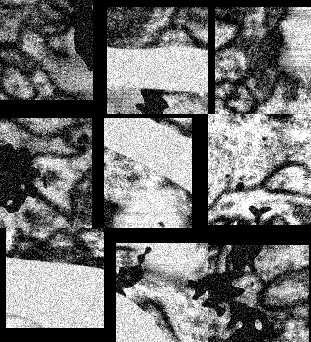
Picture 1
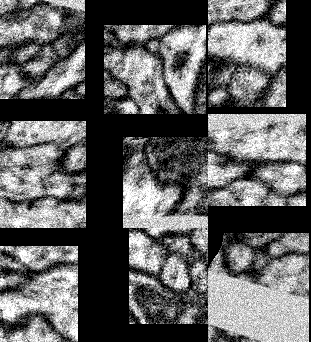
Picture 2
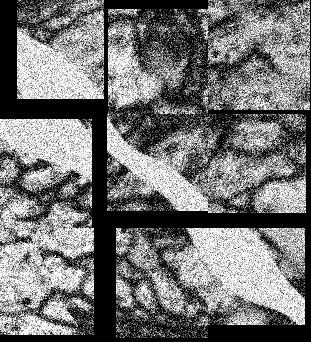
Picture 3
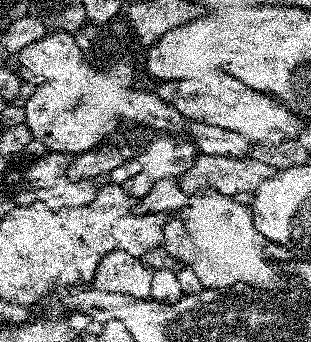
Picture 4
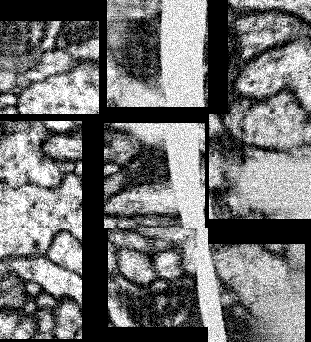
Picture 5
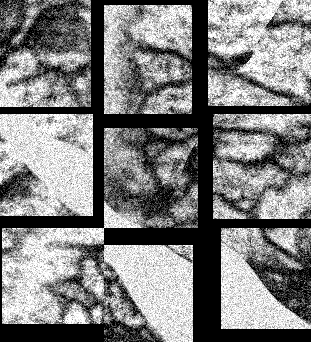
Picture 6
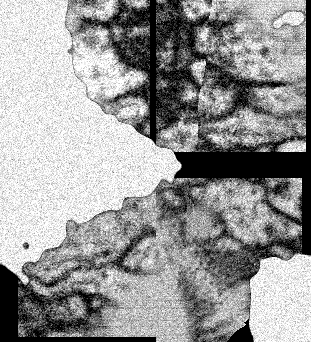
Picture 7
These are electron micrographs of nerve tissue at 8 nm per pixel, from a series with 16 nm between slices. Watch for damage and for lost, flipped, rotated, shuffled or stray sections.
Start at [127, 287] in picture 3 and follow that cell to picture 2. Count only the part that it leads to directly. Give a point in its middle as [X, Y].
[175, 273]

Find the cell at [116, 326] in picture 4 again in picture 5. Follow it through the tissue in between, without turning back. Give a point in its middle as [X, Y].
[69, 318]

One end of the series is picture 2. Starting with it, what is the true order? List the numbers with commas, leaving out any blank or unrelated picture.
2, 1, 7, 3, 5, 6, 4

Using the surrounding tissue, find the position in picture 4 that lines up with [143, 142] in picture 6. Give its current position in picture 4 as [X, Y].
[154, 88]

